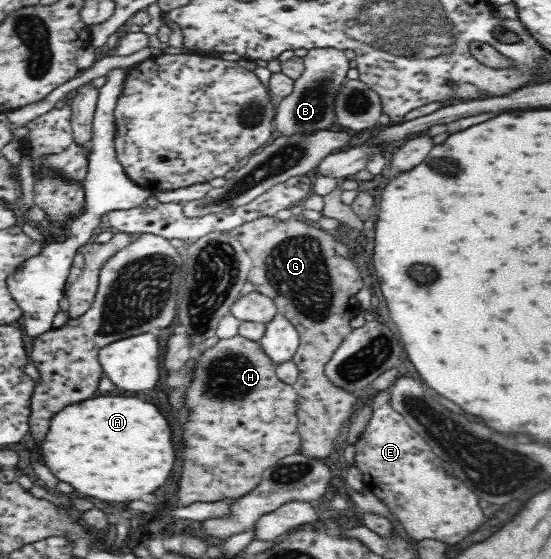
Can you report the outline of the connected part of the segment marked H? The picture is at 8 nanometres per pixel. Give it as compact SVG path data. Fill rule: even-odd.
M239 334L232 338L226 338L226 340L220 339L215 346L204 348L204 352L194 364L194 368L196 368L196 374L194 374L196 378L192 380L192 386L186 394L186 404L190 408L190 416L188 416L188 422L184 424L184 452L182 452L184 462L182 462L182 478L180 478L180 490L178 490L180 506L188 506L193 502L238 500L260 484L262 474L267 468L286 456L298 454L298 450L301 449L301 436L298 432L299 419L297 418L298 393L293 385L286 384L277 377L276 366L266 356L259 341L250 340Z

